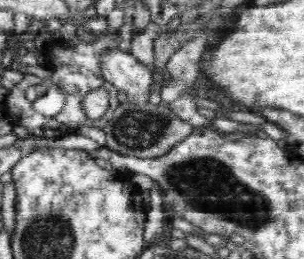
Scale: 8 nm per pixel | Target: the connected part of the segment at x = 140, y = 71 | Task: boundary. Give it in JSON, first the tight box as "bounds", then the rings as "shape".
{"bounds":[101,49,153,103],"shape":[[[110,49],[102,55],[101,70],[103,78],[118,91],[124,91],[129,101],[148,103],[153,72],[134,55],[122,49]]]}

